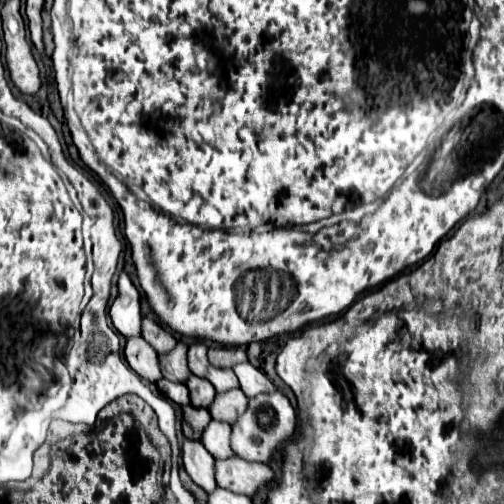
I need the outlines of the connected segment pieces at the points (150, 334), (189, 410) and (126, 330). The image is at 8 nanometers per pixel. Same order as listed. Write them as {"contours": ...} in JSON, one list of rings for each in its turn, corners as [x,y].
{"contours":[[[[144,317],[142,319],[142,337],[158,353],[168,353],[176,345],[176,339],[172,337],[172,333],[168,333],[164,327],[160,327],[152,317]]],[[[192,405],[182,407],[182,431],[190,439],[200,439],[202,429],[210,421],[210,413],[206,409],[194,409]]],[[[124,271],[118,277],[118,297],[110,307],[110,317],[122,335],[140,335],[140,293]]]]}

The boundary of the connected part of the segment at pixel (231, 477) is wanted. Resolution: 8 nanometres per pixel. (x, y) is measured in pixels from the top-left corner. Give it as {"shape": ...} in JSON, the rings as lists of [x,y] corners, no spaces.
{"shape":[[[238,455],[230,459],[216,459],[216,481],[220,487],[230,489],[234,493],[242,495],[256,495],[256,491],[264,485],[268,485],[274,479],[274,473],[268,465],[256,463],[256,461],[246,461]]]}

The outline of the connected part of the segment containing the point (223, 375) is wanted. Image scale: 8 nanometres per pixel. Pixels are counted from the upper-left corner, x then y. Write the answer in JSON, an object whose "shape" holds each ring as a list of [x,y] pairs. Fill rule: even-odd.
{"shape":[[[210,365],[208,367],[208,373],[206,373],[206,379],[214,385],[214,389],[218,393],[238,387],[238,379],[236,379],[236,375],[234,375],[232,369],[218,369],[218,367]]]}

